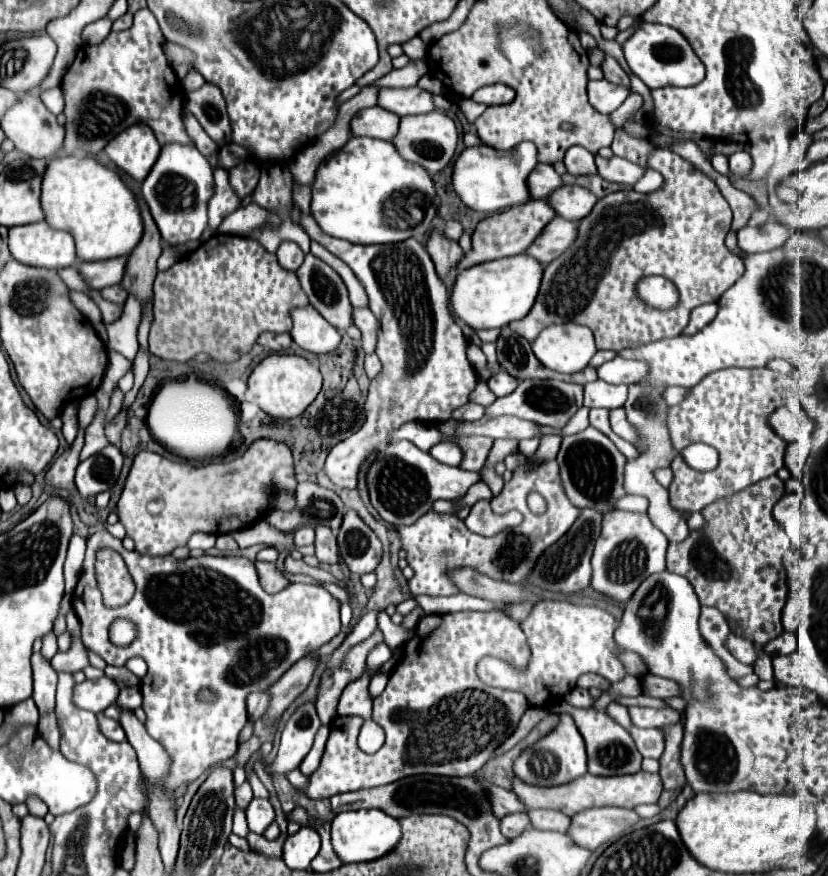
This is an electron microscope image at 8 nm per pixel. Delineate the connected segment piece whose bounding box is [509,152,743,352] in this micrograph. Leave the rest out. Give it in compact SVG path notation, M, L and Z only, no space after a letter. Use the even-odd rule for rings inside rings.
M669 152L669 176L665 176L665 188L651 194L641 194L629 188L611 192L601 198L593 206L593 212L589 212L589 216L579 222L573 248L569 248L569 252L563 252L563 256L543 268L537 302L533 304L529 314L509 326L513 332L531 342L543 328L551 324L575 322L593 330L599 350L615 352L677 336L687 326L693 308L707 302L717 302L721 294L731 288L743 274L743 260L737 254L729 252L729 248L725 246L725 236L731 228L731 220L733 212L717 184L707 174L697 170L691 162L675 152ZM645 276L669 278L679 292L679 304L669 310L657 310L641 302L635 288L637 282Z

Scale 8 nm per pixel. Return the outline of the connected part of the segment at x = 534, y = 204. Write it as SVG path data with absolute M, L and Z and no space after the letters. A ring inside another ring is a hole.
M529 200L525 204L519 204L517 208L509 208L501 214L483 218L471 236L471 240L473 240L471 250L465 252L465 260L461 260L461 268L457 268L457 270L461 272L465 268L471 268L471 266L487 262L487 260L497 260L497 258L515 256L515 254L525 252L553 216L555 216L555 212L545 200Z

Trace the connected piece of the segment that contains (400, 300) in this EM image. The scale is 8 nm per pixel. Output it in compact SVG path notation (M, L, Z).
M301 214L299 224L311 240L325 246L355 272L369 294L369 308L379 320L377 356L383 362L383 370L371 380L363 408L365 422L359 432L331 448L325 462L325 472L337 486L357 488L361 464L383 444L389 444L393 430L411 420L429 424L449 420L453 410L469 402L469 392L477 386L477 372L467 360L467 340L461 326L449 310L447 288L437 276L427 250L415 238L397 244L357 246L327 236L313 216Z

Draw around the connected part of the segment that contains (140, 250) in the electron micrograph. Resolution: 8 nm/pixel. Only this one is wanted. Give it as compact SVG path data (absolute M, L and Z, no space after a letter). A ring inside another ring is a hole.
M97 154L95 158L101 164L105 164L107 168L115 170L127 182L127 186L133 190L133 194L139 200L141 218L143 218L143 236L141 236L141 244L137 244L137 248L129 254L129 262L127 262L127 270L125 270L125 278L123 278L121 286L127 292L133 292L141 300L141 304L145 304L153 296L153 280L157 276L155 264L157 264L157 258L161 256L161 250L163 250L161 234L159 234L157 224L153 222L153 218L149 214L147 204L143 202L139 184L129 174L125 174L121 168L117 168L111 160L107 160L103 154Z

